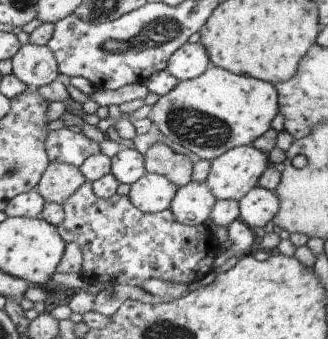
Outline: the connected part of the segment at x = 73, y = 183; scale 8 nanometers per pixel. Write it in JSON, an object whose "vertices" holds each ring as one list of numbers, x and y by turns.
{"vertices":[[53,162,43,172,35,189,45,203,64,204,85,181,84,175,77,166]]}

